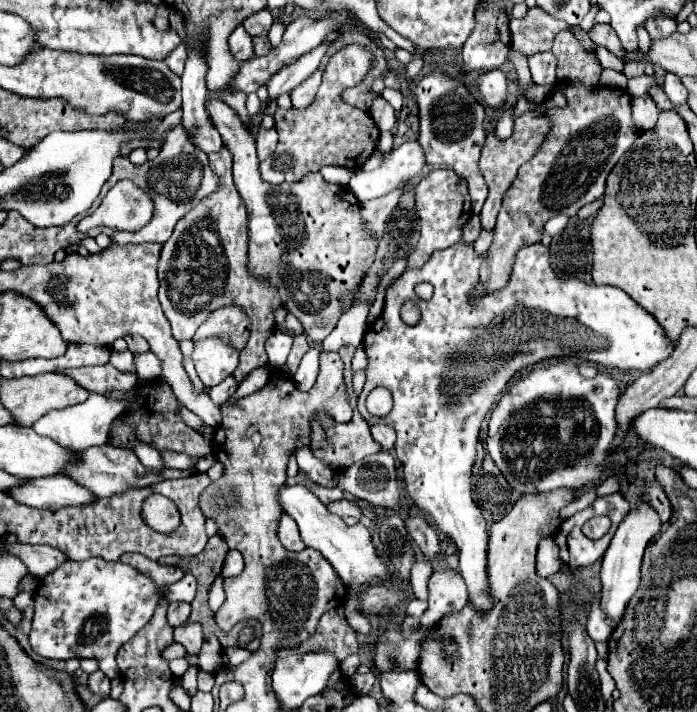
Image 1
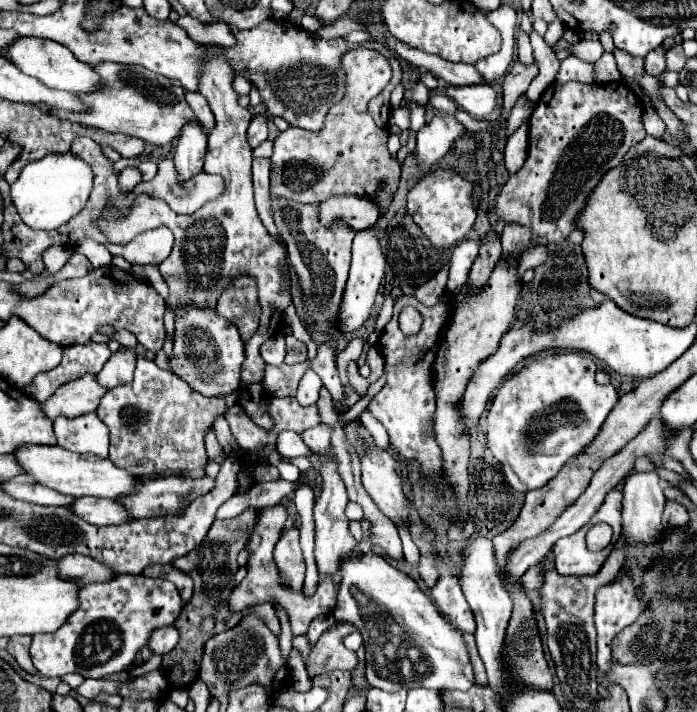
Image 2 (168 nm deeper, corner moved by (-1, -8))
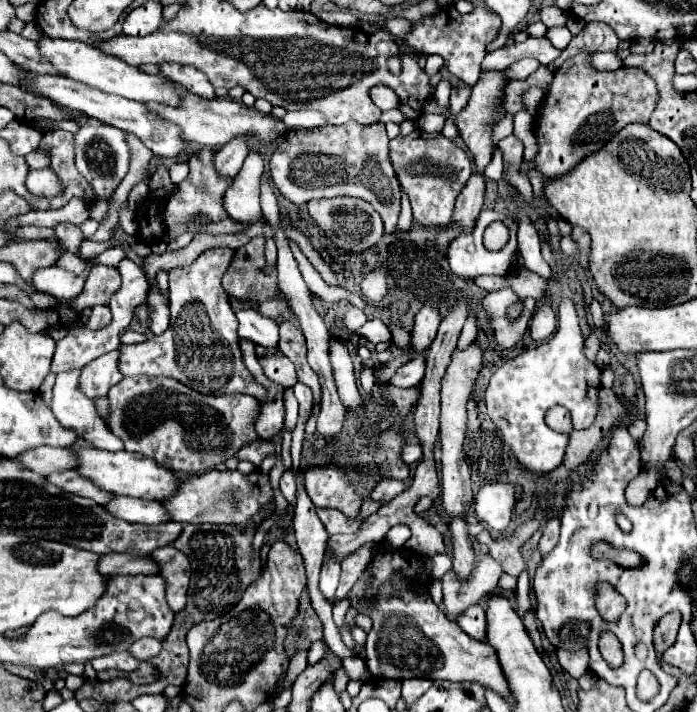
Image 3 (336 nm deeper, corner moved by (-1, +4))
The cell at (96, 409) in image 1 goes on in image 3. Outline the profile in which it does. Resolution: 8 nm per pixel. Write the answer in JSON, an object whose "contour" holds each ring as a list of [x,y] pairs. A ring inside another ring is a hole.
{"contour":[[[75,370],[73,372],[61,372],[57,376],[57,382],[55,382],[55,388],[53,388],[53,404],[51,404],[51,410],[55,414],[55,418],[75,430],[79,434],[79,438],[87,440],[91,446],[99,448],[99,450],[109,450],[109,452],[119,452],[123,450],[123,442],[109,430],[109,426],[99,418],[97,410],[95,410],[95,404],[91,398],[87,398],[81,390],[79,390],[79,372],[81,370]]]}

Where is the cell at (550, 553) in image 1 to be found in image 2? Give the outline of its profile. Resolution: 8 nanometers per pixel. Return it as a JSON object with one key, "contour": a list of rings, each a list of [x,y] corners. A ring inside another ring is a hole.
{"contour":[[[539,564],[535,568],[529,568],[523,576],[521,576],[521,584],[523,588],[529,590],[539,590],[543,586],[543,568],[539,568]]]}

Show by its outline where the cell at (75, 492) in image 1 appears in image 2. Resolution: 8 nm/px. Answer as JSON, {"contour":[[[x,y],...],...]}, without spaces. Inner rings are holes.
{"contour":[[[81,496],[81,498],[75,498],[75,504],[69,508],[75,512],[75,516],[95,526],[109,526],[109,524],[121,524],[131,520],[125,508],[121,504],[115,504],[115,500]]]}

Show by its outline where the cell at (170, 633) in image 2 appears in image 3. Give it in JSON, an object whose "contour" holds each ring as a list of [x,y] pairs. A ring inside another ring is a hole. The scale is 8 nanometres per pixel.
{"contour":[[[141,638],[141,640],[137,640],[127,652],[133,656],[133,658],[137,658],[137,660],[149,660],[149,658],[153,658],[153,656],[157,656],[157,652],[161,650],[161,642],[159,640],[155,640],[155,638]]]}

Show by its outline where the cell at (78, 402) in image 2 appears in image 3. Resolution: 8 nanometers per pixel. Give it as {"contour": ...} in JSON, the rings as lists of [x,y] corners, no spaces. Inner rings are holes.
{"contour":[[[119,350],[103,354],[95,358],[91,364],[83,366],[79,380],[81,380],[81,390],[89,398],[105,396],[111,386],[123,380],[123,374],[119,370]]]}

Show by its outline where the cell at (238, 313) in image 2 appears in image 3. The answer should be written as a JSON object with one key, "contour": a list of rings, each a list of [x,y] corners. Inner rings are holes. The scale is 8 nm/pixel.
{"contour":[[[265,236],[253,238],[247,246],[243,246],[241,250],[235,252],[235,258],[233,258],[231,266],[223,276],[223,288],[225,288],[227,294],[231,294],[239,300],[249,298],[249,302],[253,302],[257,306],[259,314],[269,316],[269,318],[277,318],[279,314],[291,310],[291,306],[287,304],[287,298],[283,296],[283,292],[279,292],[277,268],[269,266],[267,260],[265,260]]]}

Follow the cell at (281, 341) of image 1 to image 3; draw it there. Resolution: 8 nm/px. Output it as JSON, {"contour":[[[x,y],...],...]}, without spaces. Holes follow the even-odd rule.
{"contour":[[[237,310],[235,312],[239,328],[239,338],[251,340],[253,344],[265,346],[265,348],[276,347],[279,341],[279,327],[277,322],[265,316],[259,316],[257,310]]]}

